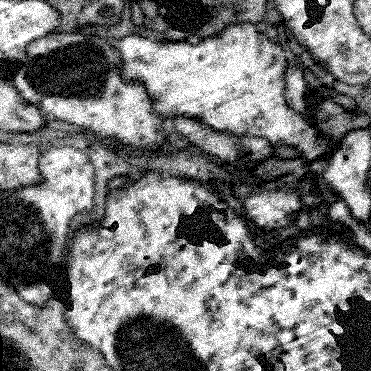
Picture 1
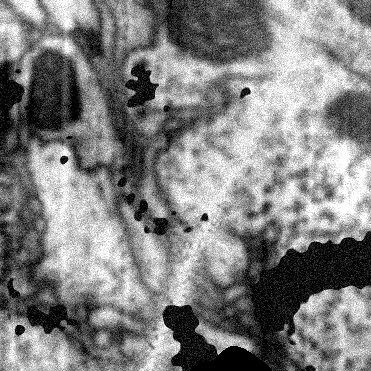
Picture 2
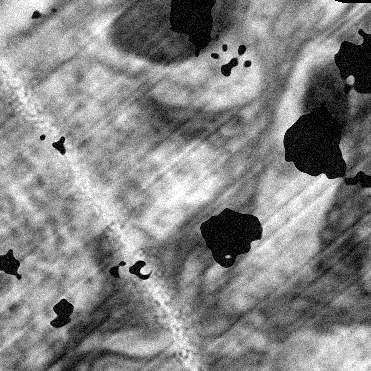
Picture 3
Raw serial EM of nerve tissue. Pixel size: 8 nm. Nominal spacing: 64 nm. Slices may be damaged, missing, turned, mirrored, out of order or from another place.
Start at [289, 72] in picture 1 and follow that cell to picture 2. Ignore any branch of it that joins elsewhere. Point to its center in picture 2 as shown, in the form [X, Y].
[108, 317]

